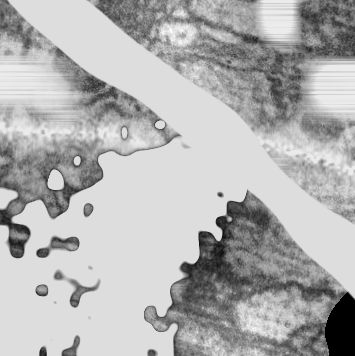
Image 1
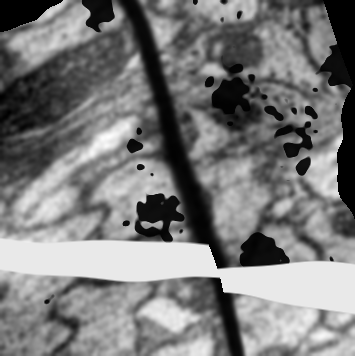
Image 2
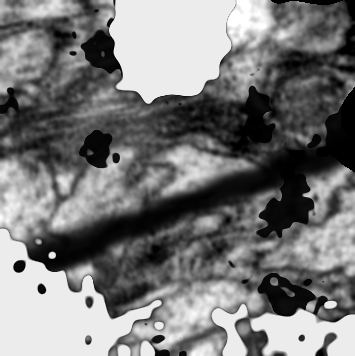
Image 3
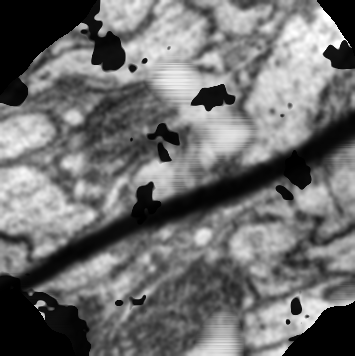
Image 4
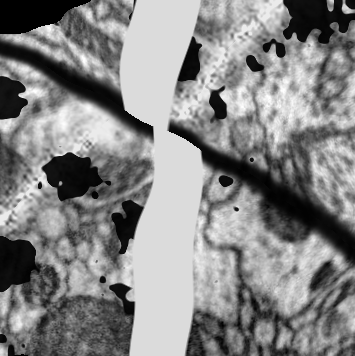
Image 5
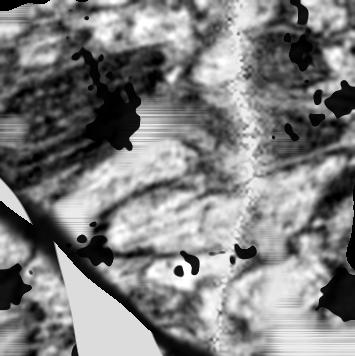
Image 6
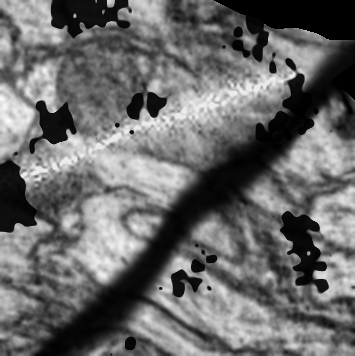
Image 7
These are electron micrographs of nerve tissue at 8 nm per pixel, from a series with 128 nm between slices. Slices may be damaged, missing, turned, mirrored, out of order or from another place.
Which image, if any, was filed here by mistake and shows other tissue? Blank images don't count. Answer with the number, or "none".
5

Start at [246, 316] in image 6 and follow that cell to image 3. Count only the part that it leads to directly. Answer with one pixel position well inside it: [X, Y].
[325, 249]

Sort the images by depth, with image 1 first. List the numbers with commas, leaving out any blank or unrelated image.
1, 7, 3, 6, 2, 4

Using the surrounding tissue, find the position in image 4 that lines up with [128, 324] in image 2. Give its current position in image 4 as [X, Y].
[71, 181]

